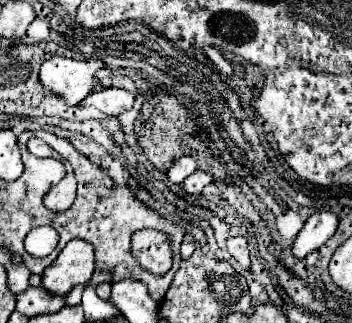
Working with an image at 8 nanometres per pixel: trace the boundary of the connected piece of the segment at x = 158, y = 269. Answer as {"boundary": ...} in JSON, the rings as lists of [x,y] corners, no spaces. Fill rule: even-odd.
{"boundary":[[[140,229],[132,235],[132,255],[154,275],[164,275],[172,267],[170,237],[156,229]]]}

